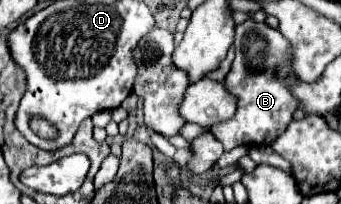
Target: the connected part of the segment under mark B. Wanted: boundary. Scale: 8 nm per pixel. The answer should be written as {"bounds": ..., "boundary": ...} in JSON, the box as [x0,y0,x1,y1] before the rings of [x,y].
{"bounds":[209,20,301,152],"boundary":[[[247,20],[235,28],[235,60],[229,74],[225,76],[225,88],[237,98],[235,116],[211,126],[209,130],[223,144],[225,152],[237,146],[271,146],[293,120],[293,112],[301,106],[291,94],[295,82],[293,76],[279,78],[277,70],[285,62],[289,42],[275,28],[269,28],[265,22],[257,24]]]}

